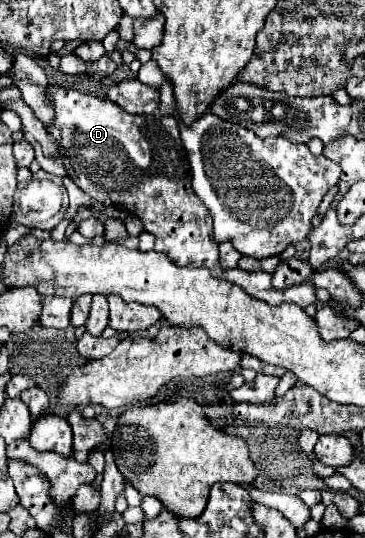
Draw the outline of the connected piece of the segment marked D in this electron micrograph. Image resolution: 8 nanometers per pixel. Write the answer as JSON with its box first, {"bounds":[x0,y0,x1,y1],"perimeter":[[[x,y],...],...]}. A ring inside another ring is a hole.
{"bounds":[46,85,318,307],"perimeter":[[[54,85],[46,87],[46,97],[52,99],[52,107],[54,107],[54,121],[46,125],[46,131],[54,137],[54,141],[58,141],[58,151],[62,155],[68,177],[90,199],[98,203],[110,201],[112,205],[140,217],[144,231],[156,237],[156,247],[154,247],[156,251],[170,255],[172,261],[180,267],[208,267],[214,273],[214,277],[232,281],[238,287],[242,287],[250,297],[266,301],[270,305],[298,303],[300,307],[306,307],[310,303],[318,303],[314,295],[314,285],[310,285],[308,281],[302,285],[284,289],[284,291],[276,291],[270,283],[272,281],[270,273],[244,273],[242,269],[238,269],[238,273],[222,271],[218,263],[218,243],[214,241],[214,235],[212,235],[210,213],[192,191],[188,157],[184,155],[184,145],[180,141],[178,121],[172,115],[158,115],[158,113],[130,115],[120,105],[108,99],[98,99],[94,95],[80,93],[76,89],[64,89],[64,87],[54,87]]]}

